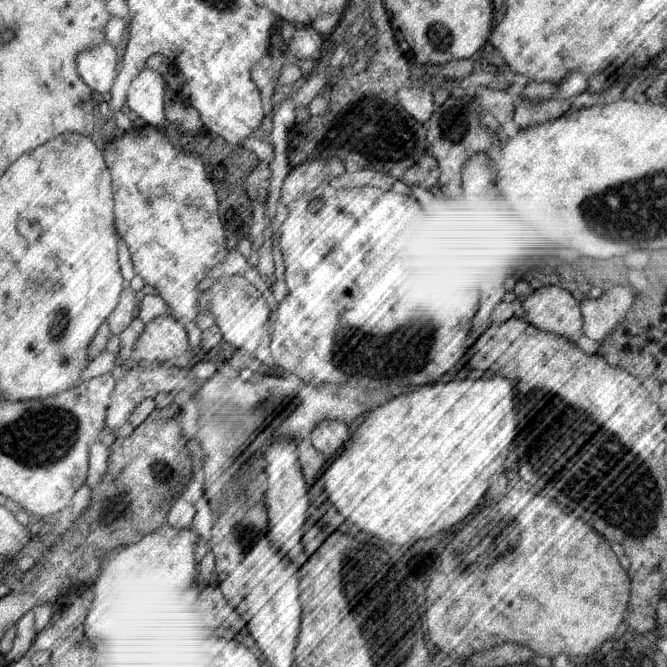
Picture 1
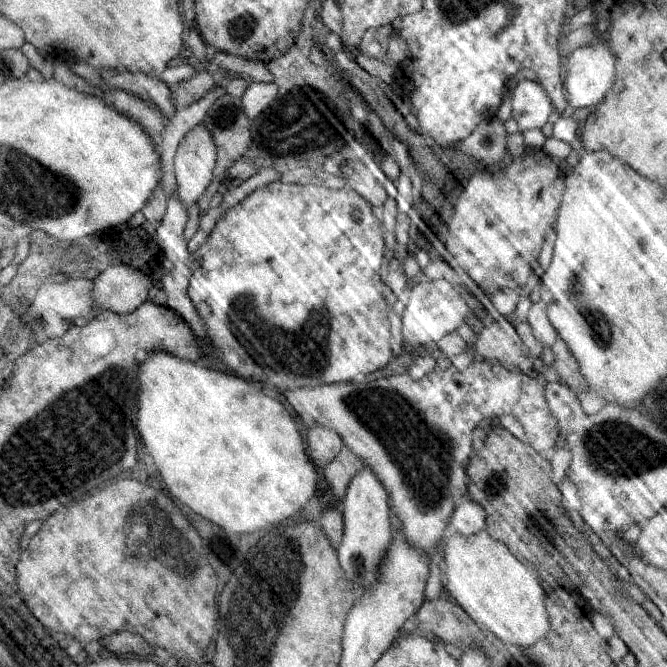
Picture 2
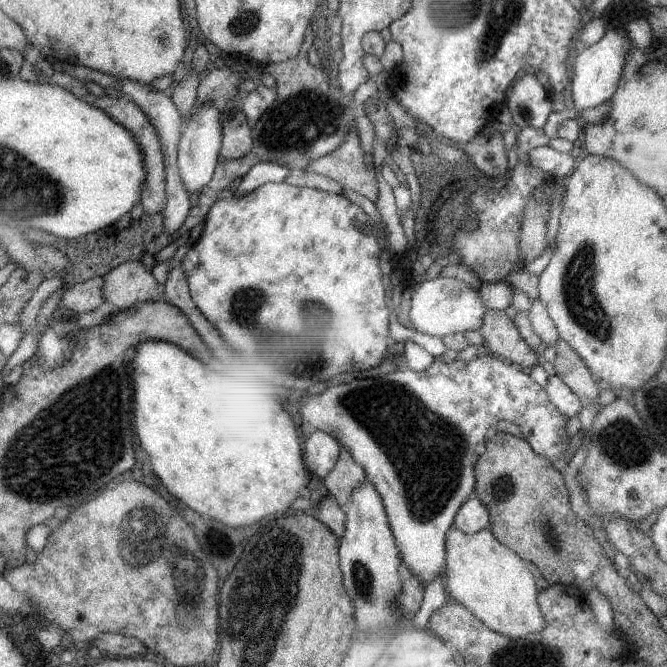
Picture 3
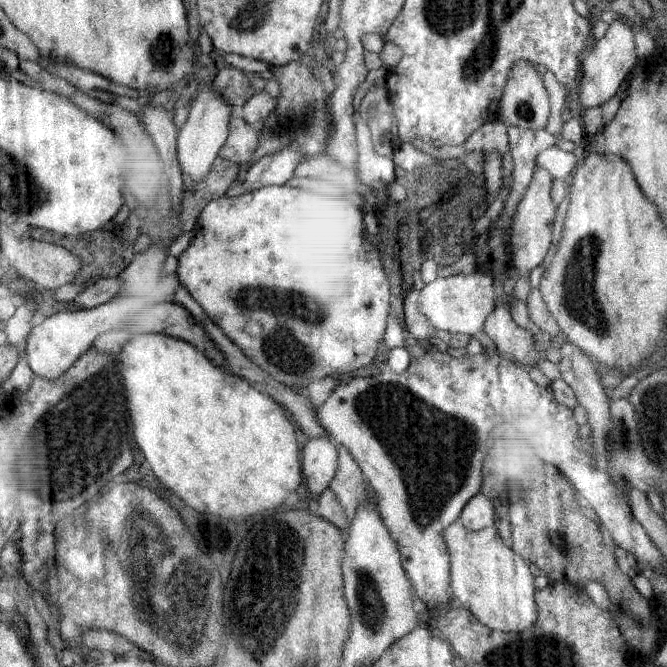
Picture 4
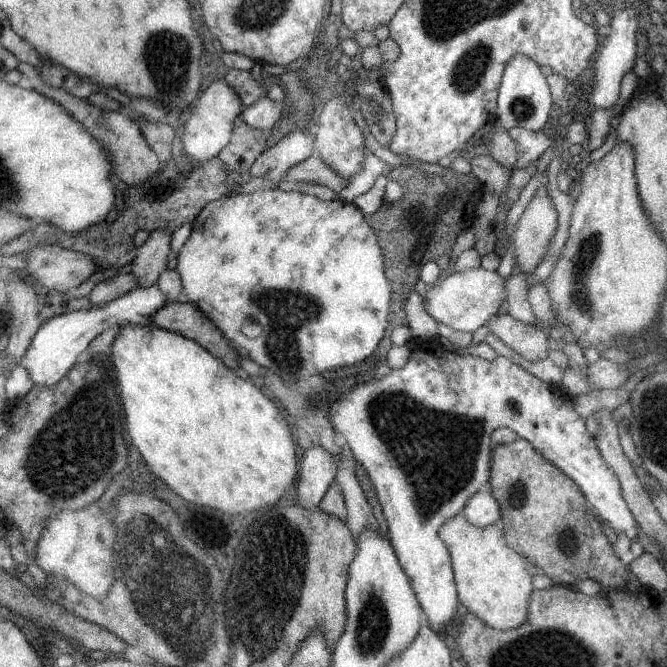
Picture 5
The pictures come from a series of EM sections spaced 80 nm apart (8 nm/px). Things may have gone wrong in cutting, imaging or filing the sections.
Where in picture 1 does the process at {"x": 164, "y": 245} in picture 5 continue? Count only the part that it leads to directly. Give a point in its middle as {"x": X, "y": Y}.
{"x": 551, "y": 309}

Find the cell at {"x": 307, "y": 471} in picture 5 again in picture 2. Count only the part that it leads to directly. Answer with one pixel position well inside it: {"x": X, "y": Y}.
{"x": 323, "y": 446}

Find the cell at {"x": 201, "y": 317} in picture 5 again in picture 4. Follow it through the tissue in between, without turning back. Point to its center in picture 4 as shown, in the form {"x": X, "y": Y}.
{"x": 166, "y": 318}

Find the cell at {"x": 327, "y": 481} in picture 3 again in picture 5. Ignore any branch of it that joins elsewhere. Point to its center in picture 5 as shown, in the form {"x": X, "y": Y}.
{"x": 359, "y": 514}

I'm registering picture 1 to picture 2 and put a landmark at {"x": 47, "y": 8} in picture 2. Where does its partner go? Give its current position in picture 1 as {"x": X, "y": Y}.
{"x": 635, "y": 29}

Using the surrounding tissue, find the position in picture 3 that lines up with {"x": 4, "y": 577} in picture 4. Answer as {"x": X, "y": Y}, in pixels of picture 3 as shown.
{"x": 4, "y": 577}

